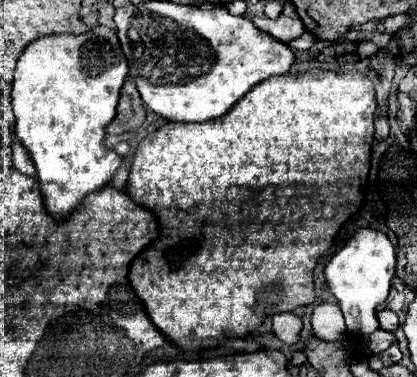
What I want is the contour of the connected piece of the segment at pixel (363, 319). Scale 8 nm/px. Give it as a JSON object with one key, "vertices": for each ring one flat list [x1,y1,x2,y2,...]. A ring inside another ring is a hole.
{"vertices":[[375,228,355,230,343,244,343,248,331,256,329,264,325,266,325,278,329,282,329,290,333,292,343,310,349,332,369,336,373,330,379,328,375,308,385,302,393,274,395,274,395,246,387,238,387,234]]}

